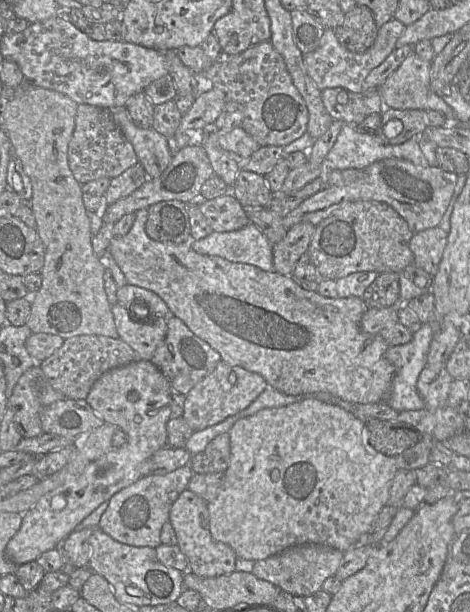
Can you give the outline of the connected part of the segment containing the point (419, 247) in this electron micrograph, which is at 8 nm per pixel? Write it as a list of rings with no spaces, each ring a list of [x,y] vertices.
[[[440,227],[414,233],[410,240],[410,249],[414,255],[413,265],[434,277],[447,242],[448,233]]]

